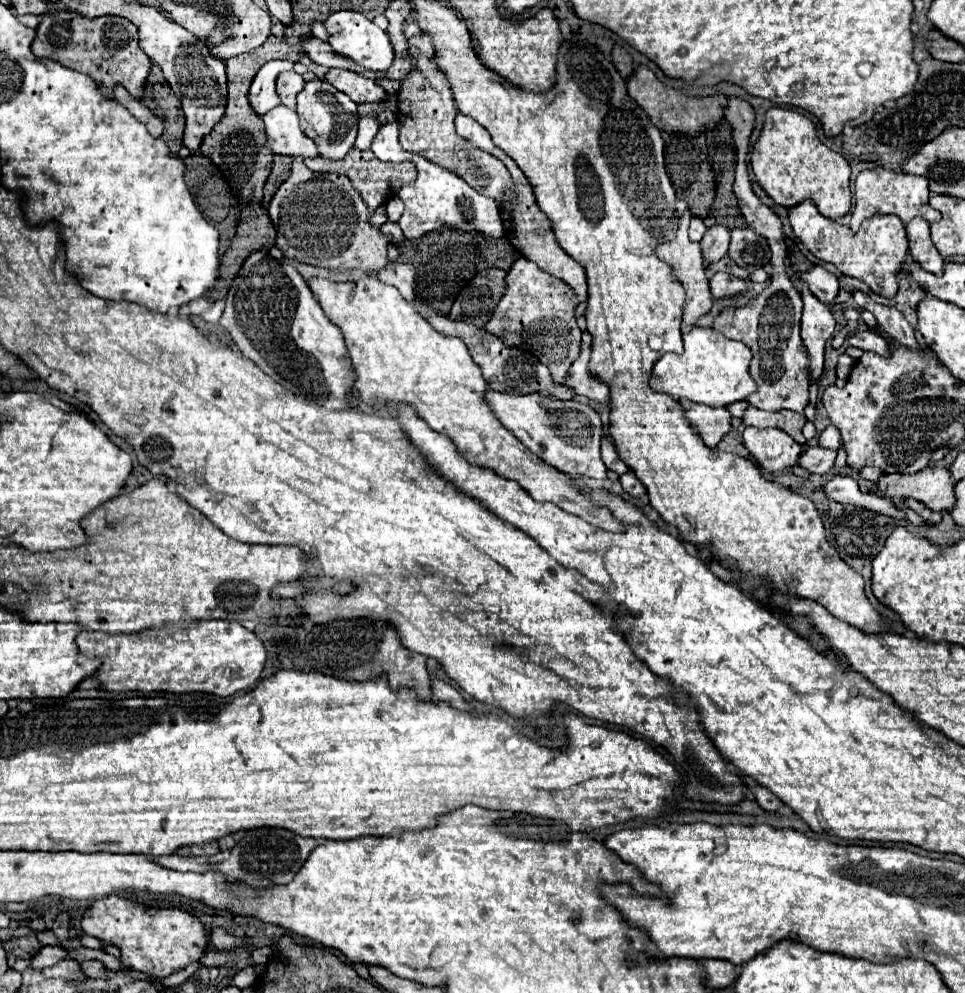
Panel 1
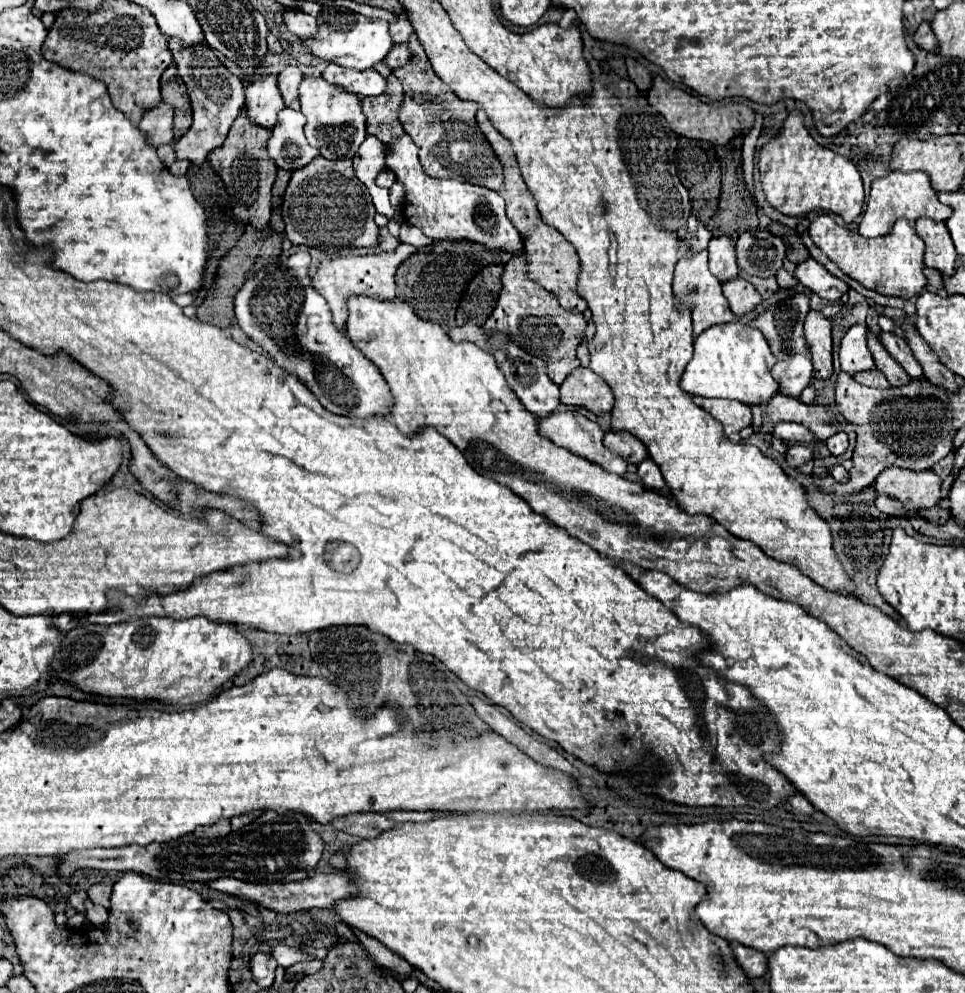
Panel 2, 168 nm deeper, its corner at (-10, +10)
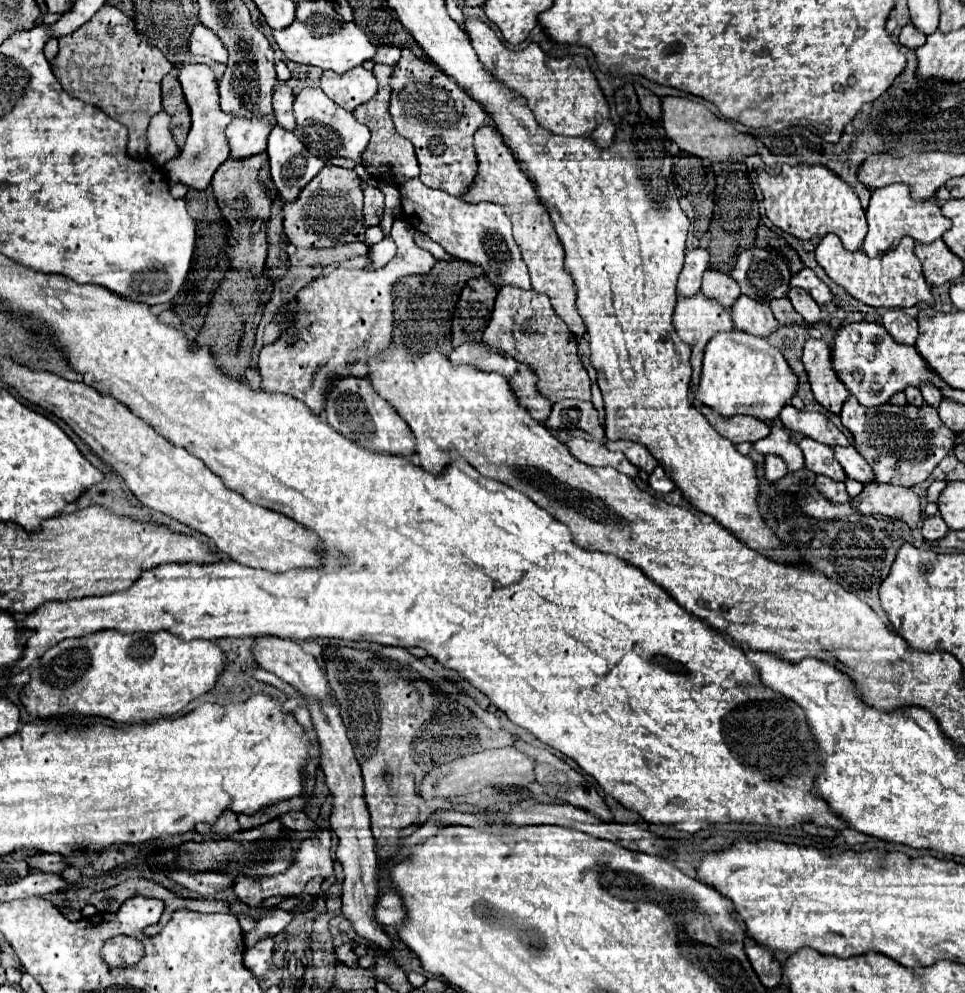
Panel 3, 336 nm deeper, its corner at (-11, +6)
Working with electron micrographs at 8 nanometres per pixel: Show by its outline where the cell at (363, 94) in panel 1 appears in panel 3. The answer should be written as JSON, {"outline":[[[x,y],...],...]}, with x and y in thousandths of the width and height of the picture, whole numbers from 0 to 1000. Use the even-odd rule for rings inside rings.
{"outline":[[[369,66],[369,70],[361,70],[356,75],[338,70],[332,79],[332,89],[342,101],[359,111],[367,111],[369,107],[385,101],[392,93],[388,75],[377,66]]]}

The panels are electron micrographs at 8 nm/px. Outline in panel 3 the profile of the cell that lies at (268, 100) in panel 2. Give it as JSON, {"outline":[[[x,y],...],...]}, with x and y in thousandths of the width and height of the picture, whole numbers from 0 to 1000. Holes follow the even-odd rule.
{"outline":[[[269,115],[263,119],[242,119],[234,131],[238,143],[238,157],[257,159],[261,155],[274,153],[276,139],[286,127],[284,115]]]}

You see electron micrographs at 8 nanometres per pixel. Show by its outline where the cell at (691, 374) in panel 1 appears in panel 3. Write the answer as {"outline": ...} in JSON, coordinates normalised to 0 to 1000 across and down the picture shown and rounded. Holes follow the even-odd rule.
{"outline":[[[756,332],[742,336],[734,344],[719,401],[740,411],[748,419],[773,417],[785,423],[800,423],[808,417],[810,409],[819,407],[819,401],[825,395],[825,387],[827,381],[806,350],[802,350],[792,340]]]}

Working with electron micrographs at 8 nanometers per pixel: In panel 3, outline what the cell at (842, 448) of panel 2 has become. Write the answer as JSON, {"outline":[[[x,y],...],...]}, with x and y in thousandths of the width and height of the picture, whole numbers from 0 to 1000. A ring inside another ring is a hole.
{"outline":[[[864,449],[864,461],[870,465],[870,469],[875,471],[879,481],[885,481],[889,485],[904,485],[906,483],[906,475],[904,471],[897,467],[897,463],[887,455],[885,449]]]}

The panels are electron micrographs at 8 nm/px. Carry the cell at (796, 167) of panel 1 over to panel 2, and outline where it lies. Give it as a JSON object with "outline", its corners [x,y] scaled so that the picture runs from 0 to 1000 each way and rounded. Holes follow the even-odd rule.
{"outline":[[[820,113],[818,119],[813,121],[809,135],[801,139],[793,149],[789,149],[787,173],[789,173],[789,185],[791,185],[791,193],[797,207],[801,207],[805,213],[813,218],[834,218],[838,213],[853,211],[853,213],[869,216],[878,226],[884,226],[894,211],[896,197],[894,197],[894,183],[892,183],[890,171],[882,161],[845,145],[845,141],[838,137],[836,129],[832,127],[832,117],[828,113]]]}

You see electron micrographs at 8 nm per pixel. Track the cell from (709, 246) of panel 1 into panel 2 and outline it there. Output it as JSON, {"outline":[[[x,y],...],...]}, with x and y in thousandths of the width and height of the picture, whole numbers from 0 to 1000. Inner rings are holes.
{"outline":[[[753,238],[737,240],[733,252],[735,252],[735,272],[747,286],[766,278],[760,240],[753,240]]]}

